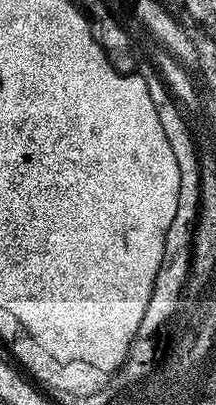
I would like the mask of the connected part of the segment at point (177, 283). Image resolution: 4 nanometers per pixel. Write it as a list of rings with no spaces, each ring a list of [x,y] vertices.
[[[158,73],[145,76],[148,85],[148,97],[152,97],[152,105],[156,109],[156,117],[160,117],[160,125],[164,128],[164,137],[168,137],[168,145],[172,145],[172,153],[176,153],[176,165],[180,165],[180,195],[182,197],[182,215],[178,219],[172,217],[172,225],[168,229],[168,237],[164,241],[164,257],[160,269],[156,273],[156,281],[152,289],[152,297],[148,307],[144,309],[144,319],[140,321],[139,336],[156,335],[160,324],[172,319],[179,310],[182,301],[182,291],[185,289],[186,279],[189,276],[191,263],[186,259],[186,243],[193,245],[195,227],[186,227],[186,219],[193,215],[199,216],[199,152],[196,150],[196,139],[192,131],[182,131],[182,125],[188,121],[179,104],[170,107],[175,100],[169,88],[166,87],[162,76]]]

